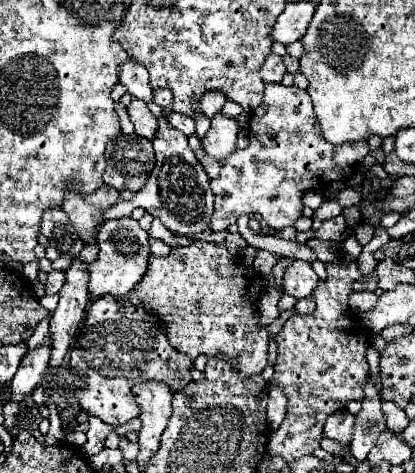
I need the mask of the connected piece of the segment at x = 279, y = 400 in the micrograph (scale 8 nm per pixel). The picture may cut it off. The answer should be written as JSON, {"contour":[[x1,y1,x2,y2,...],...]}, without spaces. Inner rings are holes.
{"contour":[[269,386,269,404,267,404,267,420,269,426,273,430,277,430,281,426,281,420,285,418,285,410,287,410,287,398,281,390,277,390,275,386]]}

